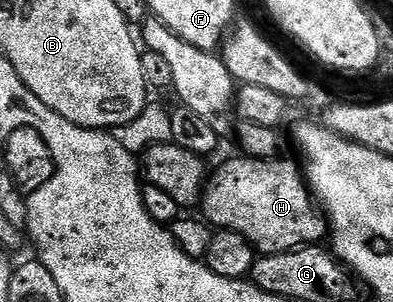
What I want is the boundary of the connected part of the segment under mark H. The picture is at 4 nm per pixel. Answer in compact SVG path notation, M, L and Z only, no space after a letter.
M236 156L230 162L225 162L217 171L208 175L204 191L201 195L199 203L200 209L205 209L203 213L204 221L208 222L210 226L217 230L230 230L231 232L239 232L239 236L243 236L250 242L252 246L257 247L261 254L278 254L279 252L287 252L294 250L300 246L312 246L322 241L321 237L326 237L327 234L327 219L320 209L315 205L314 195L311 193L308 181L303 173L302 167L297 166L293 162L288 162L285 156L278 156L275 158L268 158L267 160L255 160L254 158L247 158L244 156Z

